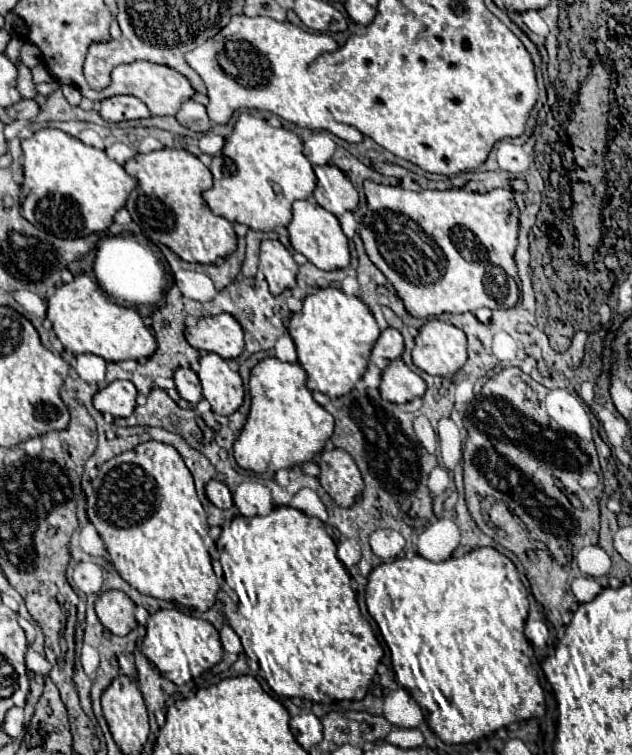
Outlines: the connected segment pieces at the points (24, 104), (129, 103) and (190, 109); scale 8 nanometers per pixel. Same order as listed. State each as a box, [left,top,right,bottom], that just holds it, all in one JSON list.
[[6,99,40,121],[100,95,152,123],[176,101,212,133]]

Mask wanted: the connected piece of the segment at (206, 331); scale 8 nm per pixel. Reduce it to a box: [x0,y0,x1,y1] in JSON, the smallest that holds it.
[186,313,244,359]

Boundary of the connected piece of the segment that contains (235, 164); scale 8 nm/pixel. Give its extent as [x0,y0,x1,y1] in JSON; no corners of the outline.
[204,112,316,231]

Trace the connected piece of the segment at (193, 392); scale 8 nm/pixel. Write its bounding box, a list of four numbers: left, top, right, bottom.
[174,369,204,403]

